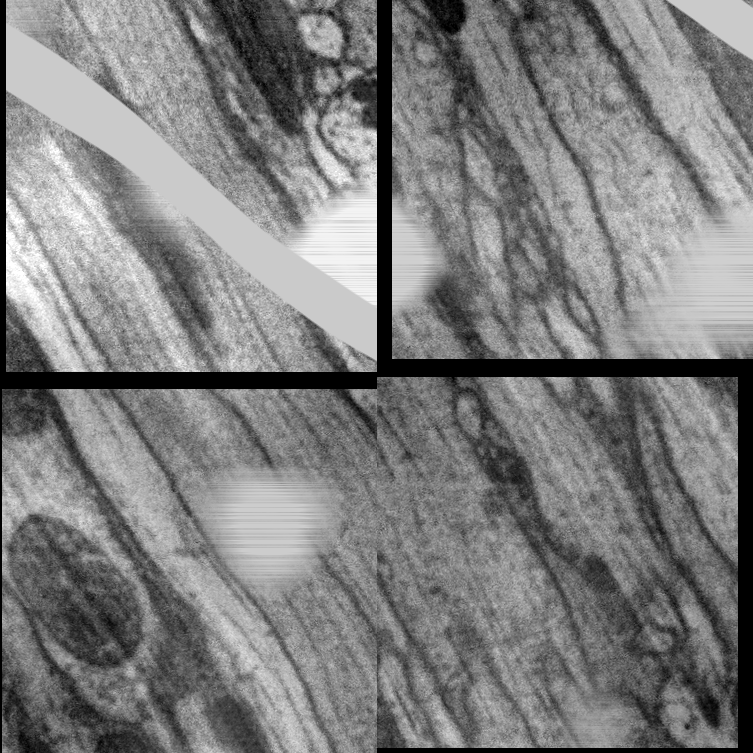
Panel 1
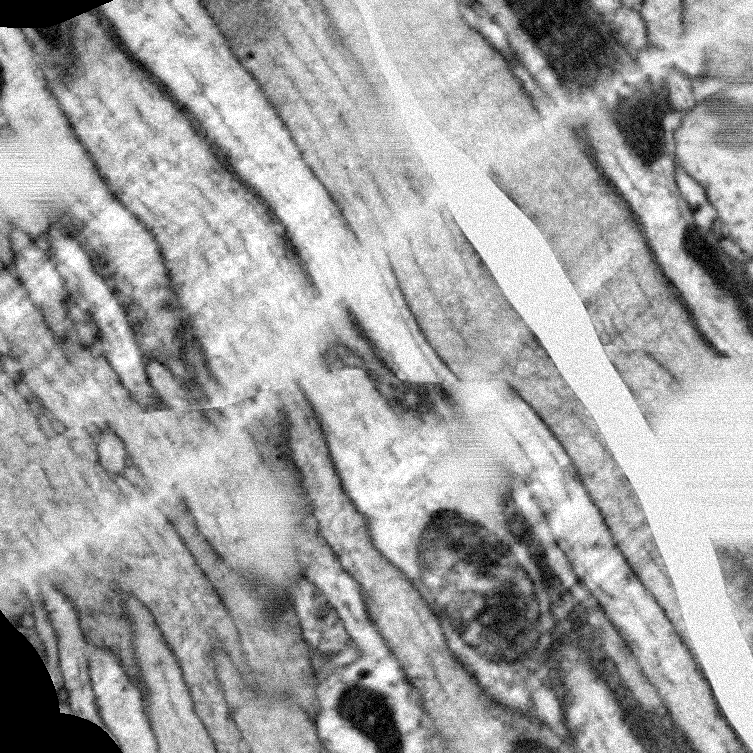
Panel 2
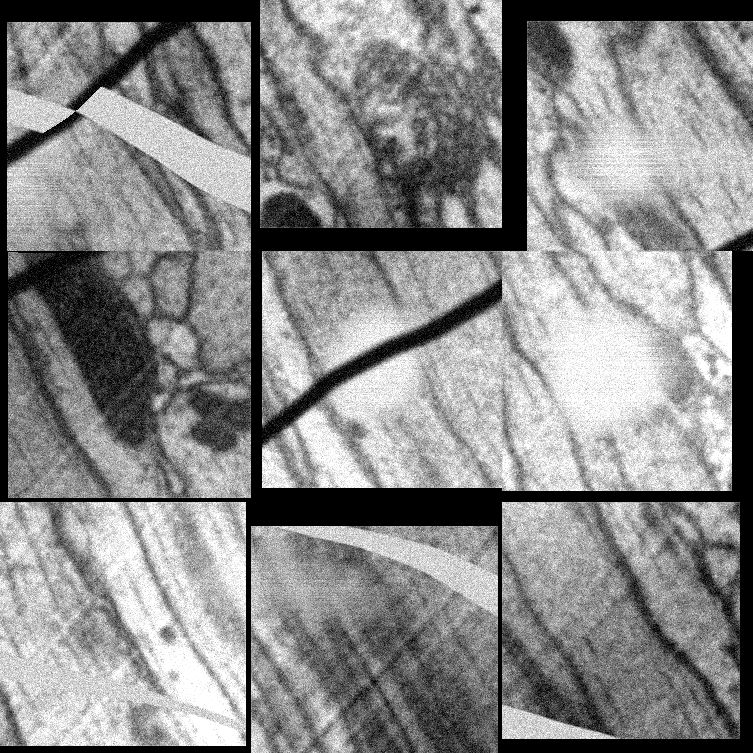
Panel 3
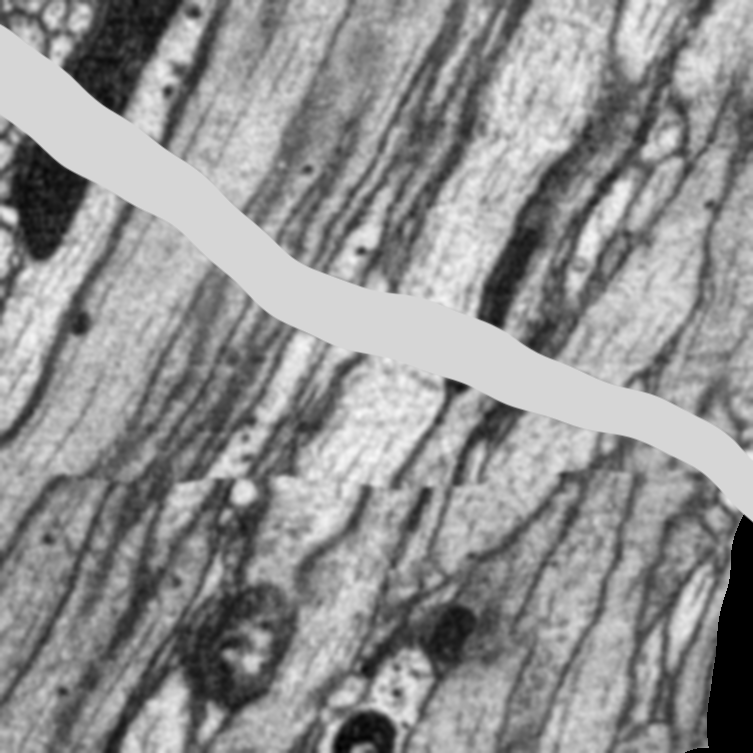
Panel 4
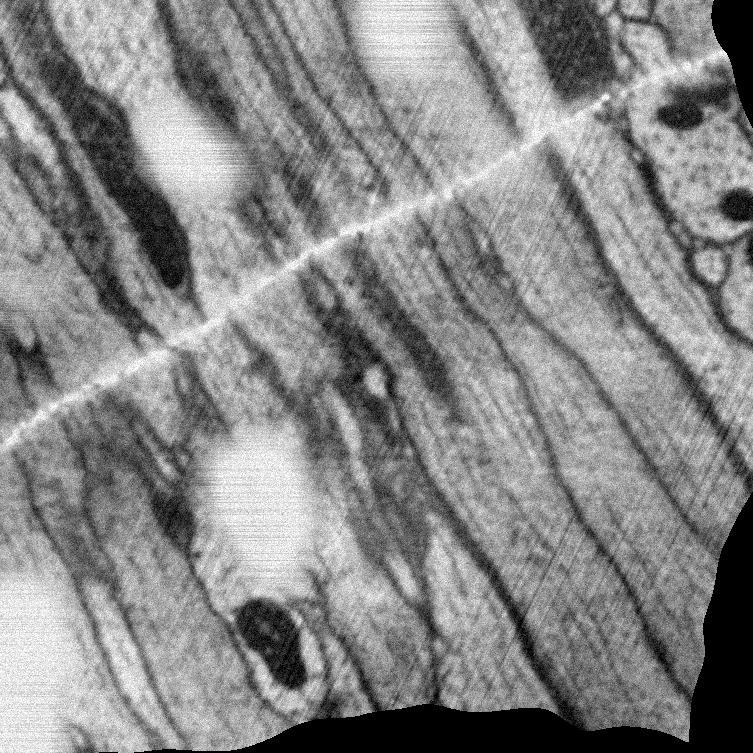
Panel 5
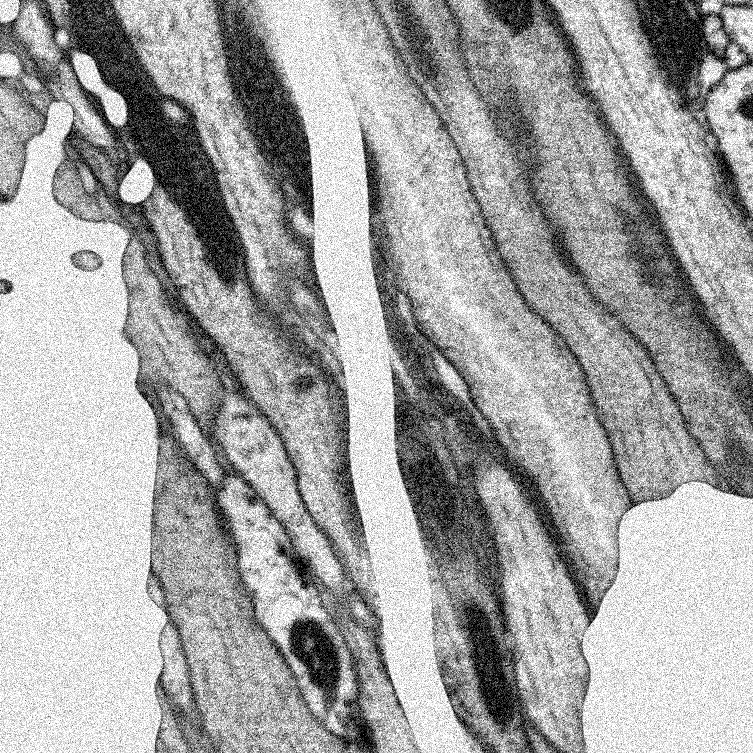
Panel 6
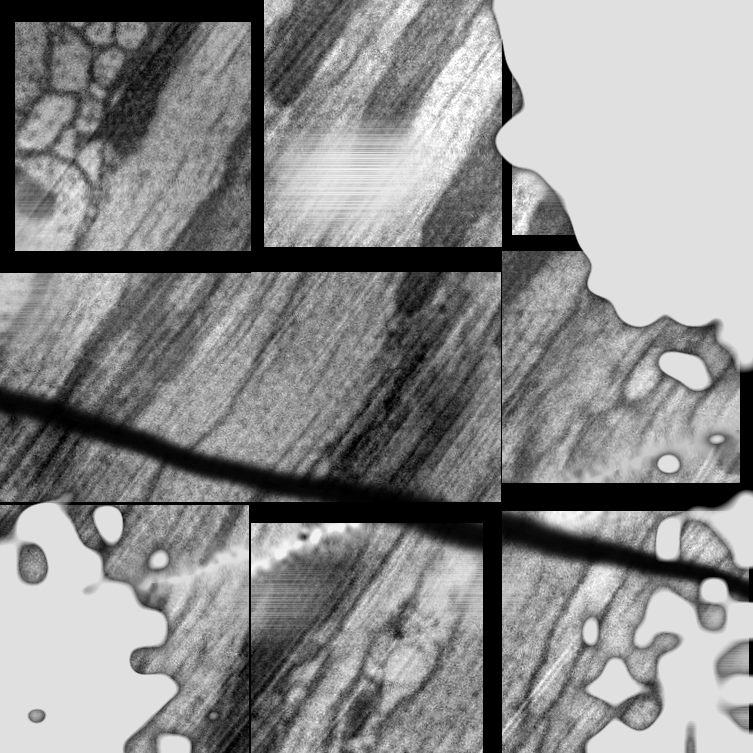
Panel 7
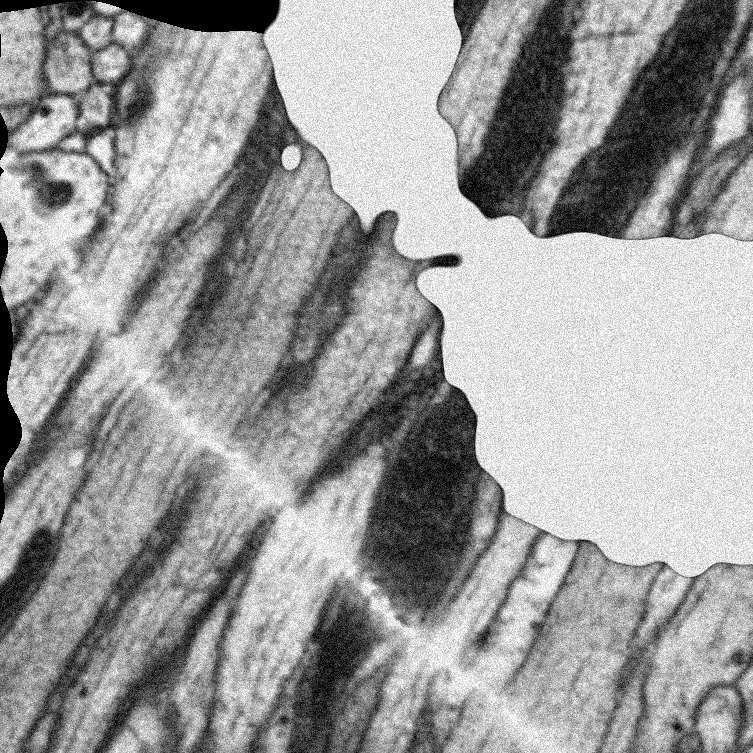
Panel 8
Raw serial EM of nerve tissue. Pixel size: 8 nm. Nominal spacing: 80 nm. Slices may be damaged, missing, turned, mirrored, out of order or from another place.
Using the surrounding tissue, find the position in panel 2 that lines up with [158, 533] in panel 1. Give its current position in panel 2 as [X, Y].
[564, 525]

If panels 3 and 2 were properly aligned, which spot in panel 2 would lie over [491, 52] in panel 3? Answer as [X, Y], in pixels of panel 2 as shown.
[554, 522]

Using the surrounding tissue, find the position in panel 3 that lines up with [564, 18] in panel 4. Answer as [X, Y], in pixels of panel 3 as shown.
[666, 52]

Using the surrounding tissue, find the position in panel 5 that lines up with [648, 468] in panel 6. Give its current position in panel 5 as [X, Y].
[592, 475]

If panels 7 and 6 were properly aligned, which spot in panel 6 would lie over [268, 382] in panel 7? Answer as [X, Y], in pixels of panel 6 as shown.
[481, 271]

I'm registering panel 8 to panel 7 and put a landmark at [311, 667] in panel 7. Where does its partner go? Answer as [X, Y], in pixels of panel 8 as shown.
[394, 645]

